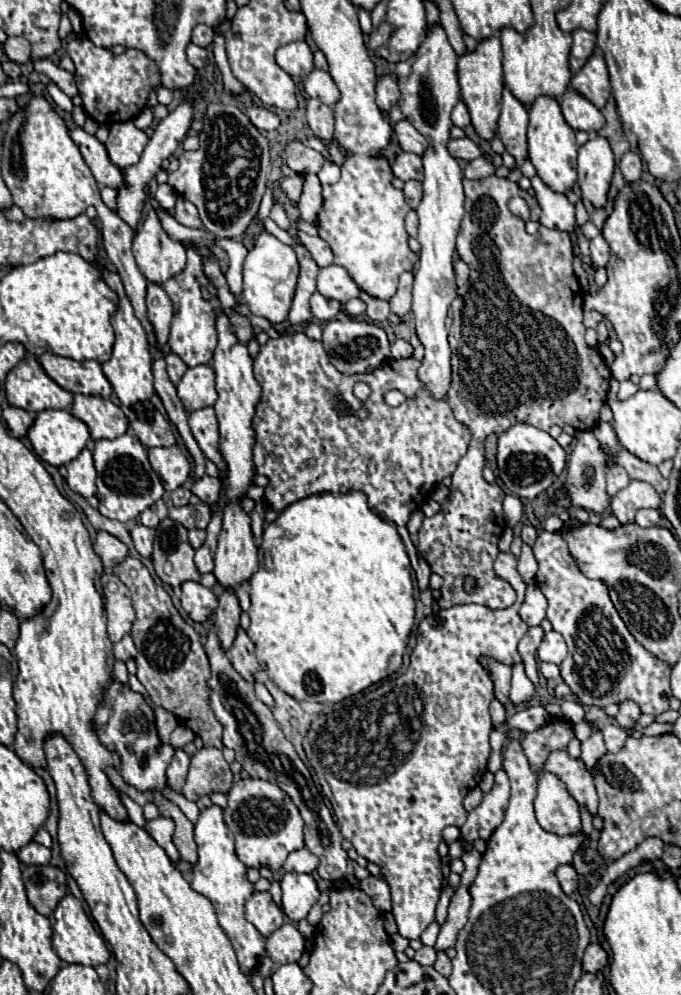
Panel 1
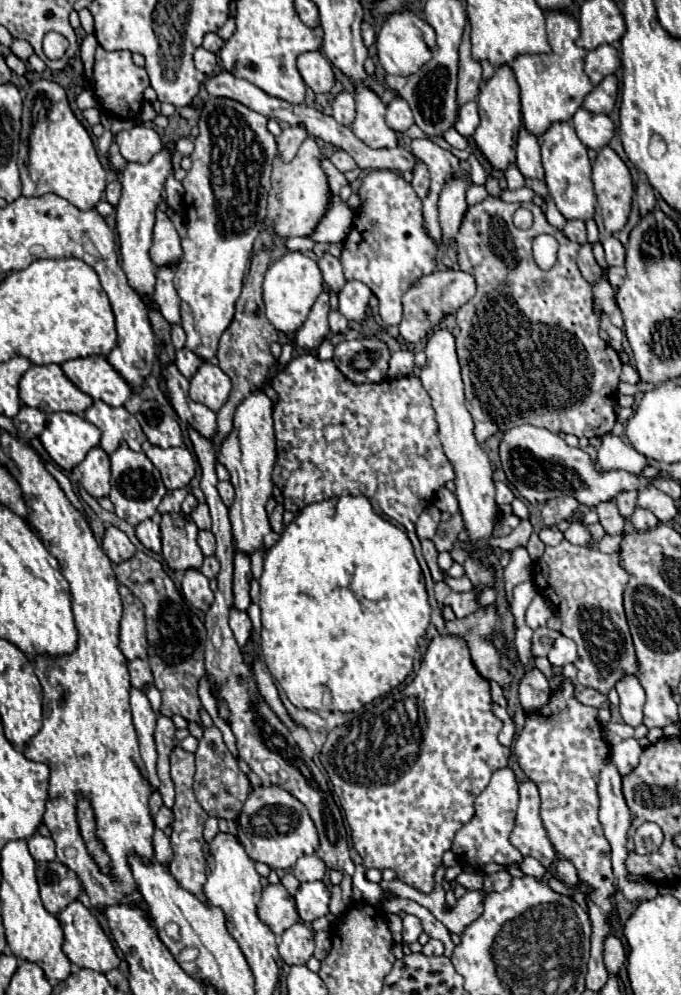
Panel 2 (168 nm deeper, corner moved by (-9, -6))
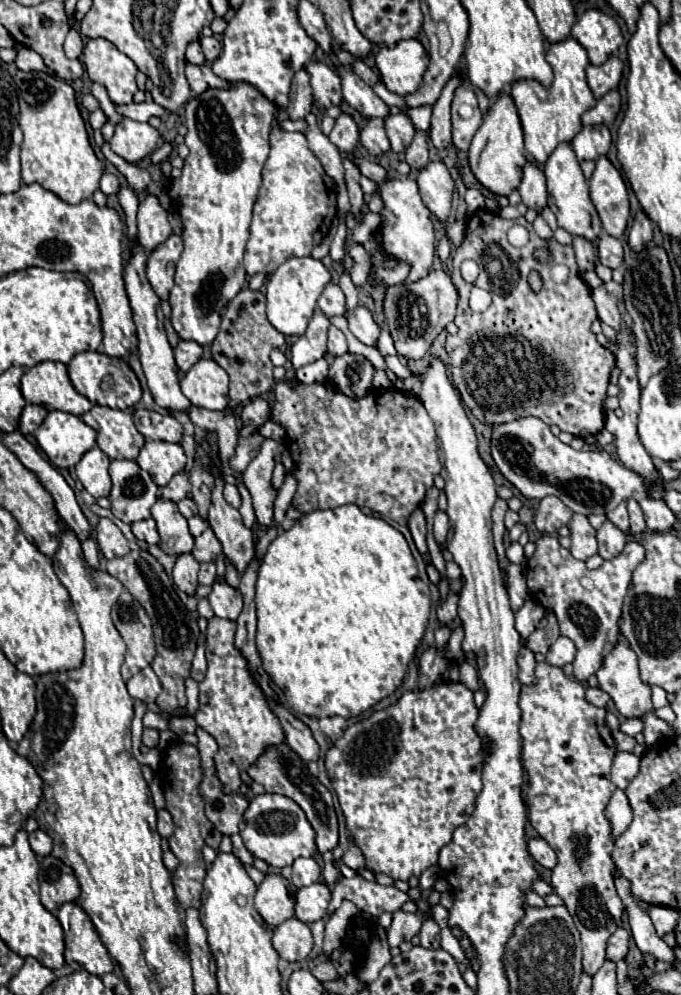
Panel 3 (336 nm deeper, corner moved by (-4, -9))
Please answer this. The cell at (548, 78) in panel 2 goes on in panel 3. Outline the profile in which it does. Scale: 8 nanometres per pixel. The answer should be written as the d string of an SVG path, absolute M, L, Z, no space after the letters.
M572 36L562 42L548 42L548 62L554 70L554 82L550 86L542 86L538 80L516 80L510 88L510 96L514 98L518 116L522 120L526 152L540 164L560 142L570 142L574 138L574 134L582 128L582 112L596 104L584 74L588 54Z

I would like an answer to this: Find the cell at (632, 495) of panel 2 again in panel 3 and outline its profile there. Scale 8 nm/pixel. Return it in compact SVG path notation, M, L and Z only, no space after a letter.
M622 502L618 508L614 508L612 512L606 514L608 520L614 522L614 526L618 526L622 532L628 530L628 510L626 510L626 502Z

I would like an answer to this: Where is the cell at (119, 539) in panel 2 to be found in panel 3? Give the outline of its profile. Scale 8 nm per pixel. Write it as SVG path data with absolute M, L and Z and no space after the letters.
M100 518L100 524L96 528L96 540L98 540L100 552L106 556L106 560L114 560L114 558L126 556L130 552L128 540L118 530L118 526L108 518Z

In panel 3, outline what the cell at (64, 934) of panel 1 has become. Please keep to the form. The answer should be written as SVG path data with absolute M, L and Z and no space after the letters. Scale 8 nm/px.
M76 902L64 904L58 910L58 920L64 931L64 958L68 966L82 968L94 976L112 972L114 966L106 946L100 942L88 914Z

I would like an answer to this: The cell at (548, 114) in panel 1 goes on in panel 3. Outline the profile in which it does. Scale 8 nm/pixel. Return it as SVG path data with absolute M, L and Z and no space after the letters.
M560 142L548 156L548 160L544 162L544 174L548 182L548 208L556 214L558 226L568 230L572 236L584 236L586 240L598 238L598 234L602 232L600 218L588 196L588 182L580 170L578 158L574 156L574 150L568 142Z

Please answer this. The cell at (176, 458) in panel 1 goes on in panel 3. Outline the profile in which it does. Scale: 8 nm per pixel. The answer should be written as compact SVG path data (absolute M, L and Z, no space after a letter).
M146 442L136 458L138 466L146 470L158 486L166 486L172 476L184 470L186 454L180 444L172 442Z

